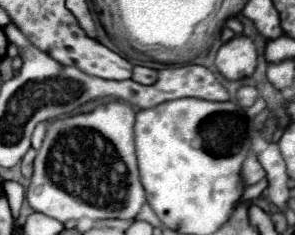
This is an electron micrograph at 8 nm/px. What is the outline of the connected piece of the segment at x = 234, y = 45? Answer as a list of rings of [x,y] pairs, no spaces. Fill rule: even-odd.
[[[245,35],[233,37],[231,41],[219,47],[215,65],[219,73],[231,81],[253,75],[255,65],[257,65],[257,51],[255,51],[253,41]]]

